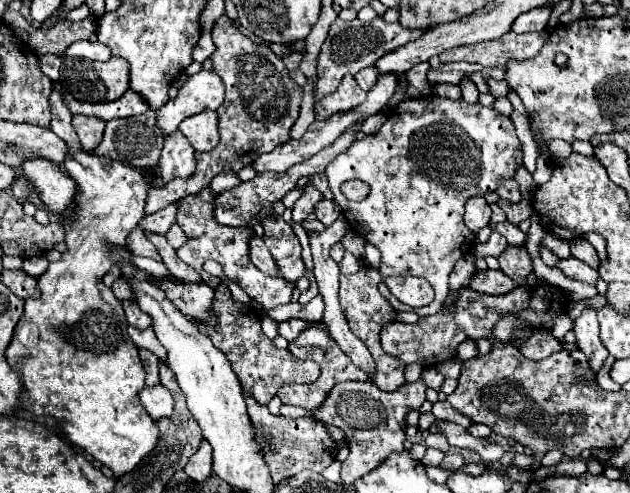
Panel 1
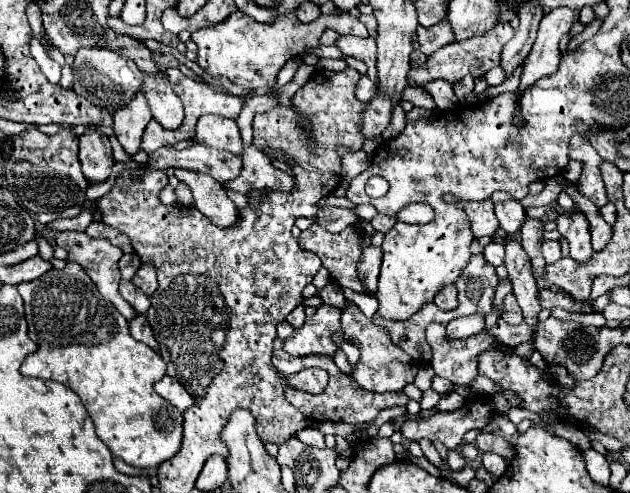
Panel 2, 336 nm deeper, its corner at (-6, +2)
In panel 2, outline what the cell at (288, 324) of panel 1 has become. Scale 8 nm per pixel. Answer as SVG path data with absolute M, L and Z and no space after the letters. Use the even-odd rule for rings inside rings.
M323 304L311 318L305 320L301 328L295 328L293 334L283 340L283 350L291 356L323 354L333 358L339 350L339 346L333 342L333 334L343 334L341 308Z

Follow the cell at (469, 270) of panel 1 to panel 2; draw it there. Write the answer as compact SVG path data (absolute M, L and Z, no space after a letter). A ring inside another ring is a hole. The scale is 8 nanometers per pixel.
M449 284L449 286L443 286L439 290L439 294L435 296L435 304L441 308L441 310L453 310L459 302L457 302L457 288L455 284Z

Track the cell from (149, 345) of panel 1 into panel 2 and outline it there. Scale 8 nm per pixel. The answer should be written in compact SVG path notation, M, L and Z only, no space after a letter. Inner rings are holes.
M59 232L59 236L57 236L55 242L57 242L57 246L61 246L61 248L67 250L67 254L69 254L67 260L73 260L73 262L77 262L77 264L83 266L83 270L85 270L85 272L89 274L89 278L95 282L95 286L97 286L97 290L101 292L101 296L103 296L105 300L113 302L113 306L115 306L127 320L131 320L131 318L137 314L137 312L131 308L131 304L127 304L127 302L123 300L123 296L119 294L119 290L117 290L119 280L121 280L121 272L119 272L119 266L117 266L119 258L123 256L121 248L109 244L107 240L89 238L85 232Z

